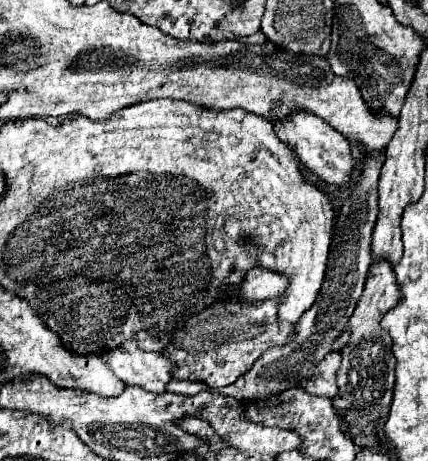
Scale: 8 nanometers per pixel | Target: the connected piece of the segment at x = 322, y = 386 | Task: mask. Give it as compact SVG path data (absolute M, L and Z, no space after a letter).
M330 352L318 364L318 376L312 382L302 382L302 388L308 394L334 398L334 394L338 392L338 386L336 386L336 370L338 370L338 366L340 366L340 352Z

